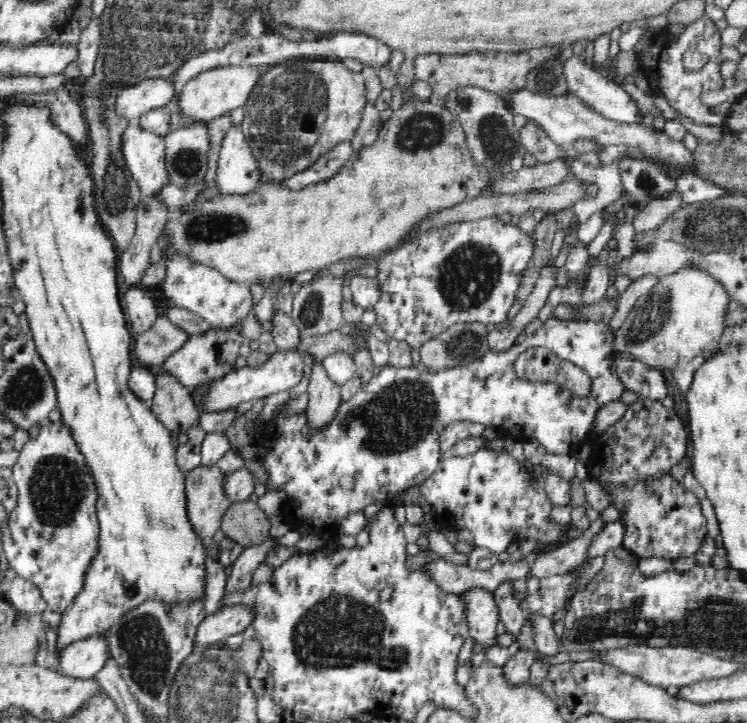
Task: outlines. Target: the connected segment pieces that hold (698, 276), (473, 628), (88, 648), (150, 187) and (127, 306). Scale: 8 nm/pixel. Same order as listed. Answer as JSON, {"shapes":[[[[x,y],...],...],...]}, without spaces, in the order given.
{"shapes":[[[[682,270],[672,276],[660,277],[650,294],[636,299],[621,325],[612,330],[613,358],[626,354],[634,362],[670,374],[686,394],[694,371],[725,334],[728,303],[726,291],[699,270]]],[[[471,586],[455,594],[463,604],[470,637],[476,644],[482,644],[484,649],[496,643],[496,627],[501,621],[495,593],[482,586]]],[[[88,637],[66,643],[57,650],[58,671],[68,677],[92,679],[109,655],[107,642]]],[[[128,123],[121,140],[119,154],[126,163],[126,170],[142,192],[142,197],[152,197],[154,192],[168,184],[163,137],[138,123]]],[[[142,285],[126,288],[122,292],[123,317],[128,322],[132,335],[148,330],[160,318],[158,300]]]]}

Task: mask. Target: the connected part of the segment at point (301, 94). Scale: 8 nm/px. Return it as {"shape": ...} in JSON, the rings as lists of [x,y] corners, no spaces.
{"shape":[[[290,58],[266,69],[243,107],[244,121],[241,127],[264,176],[269,177],[272,183],[286,181],[288,189],[302,191],[333,178],[353,157],[357,147],[352,138],[358,130],[365,100],[362,75],[350,70],[341,60],[305,62]]]}

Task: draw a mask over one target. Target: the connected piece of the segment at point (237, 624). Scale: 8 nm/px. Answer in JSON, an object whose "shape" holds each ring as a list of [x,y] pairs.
{"shape":[[[241,606],[220,610],[207,614],[193,634],[192,653],[206,653],[215,645],[220,645],[226,638],[234,634],[243,633],[250,626],[251,615],[249,610]]]}

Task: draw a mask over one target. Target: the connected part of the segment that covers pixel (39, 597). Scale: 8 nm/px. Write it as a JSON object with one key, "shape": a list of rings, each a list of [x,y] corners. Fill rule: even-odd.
{"shape":[[[16,576],[7,590],[6,601],[12,605],[20,615],[38,614],[48,610],[48,603],[42,591],[32,581]]]}

